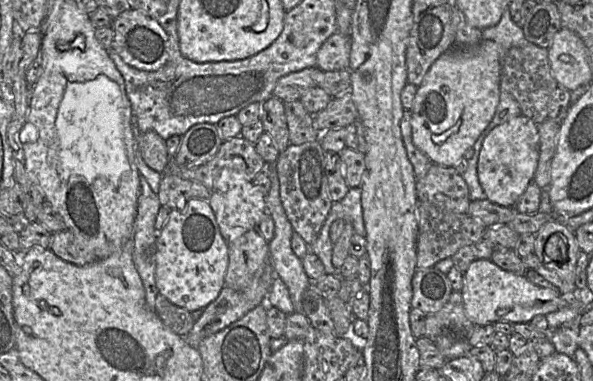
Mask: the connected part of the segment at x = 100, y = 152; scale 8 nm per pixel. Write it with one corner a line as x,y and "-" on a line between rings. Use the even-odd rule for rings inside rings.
104,74
85,82
67,81
55,121
62,172
82,176
88,181
105,177
118,188
121,177
131,172
122,123
122,98
117,83

